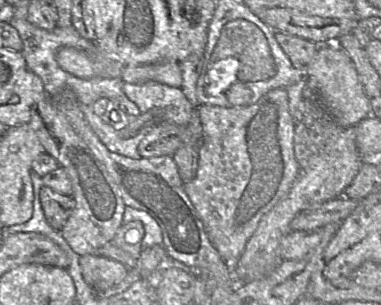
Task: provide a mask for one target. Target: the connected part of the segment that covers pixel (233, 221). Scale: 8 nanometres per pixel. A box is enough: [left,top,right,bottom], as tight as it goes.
[184,87,299,265]

